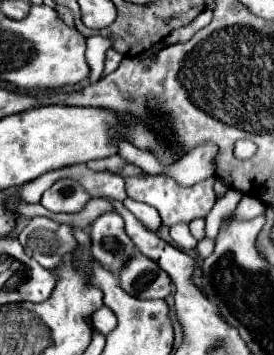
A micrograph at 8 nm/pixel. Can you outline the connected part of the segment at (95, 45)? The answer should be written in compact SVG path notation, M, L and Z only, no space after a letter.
M92 36L87 39L87 65L91 69L89 81L95 83L99 79L99 73L104 69L105 54L108 49L112 48L111 39L101 36Z

